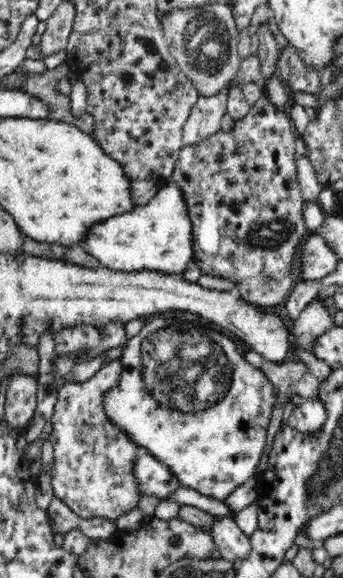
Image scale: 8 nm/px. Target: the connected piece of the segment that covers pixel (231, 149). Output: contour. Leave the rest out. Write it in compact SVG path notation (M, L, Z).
M263 93L262 97L251 105L250 112L241 119L234 121L233 127L229 131L220 129L212 136L201 140L198 144L184 145L169 177L169 180L176 183L179 190L182 191L189 210L189 217L192 222L192 237L194 237L194 266L197 266L202 271L202 275L210 275L236 282L237 288L234 292L238 294L241 300L261 309L279 305L290 295L296 283L294 278L296 278L296 274L299 274L298 270L296 270L296 260L299 257L297 254L300 252L300 246L302 246L304 240L311 234L302 217L302 206L304 206L305 200L298 186L298 179L296 179L297 155L294 140L296 140L297 136L294 123L292 124L290 118L282 110L274 106L271 100L267 98L267 94Z

